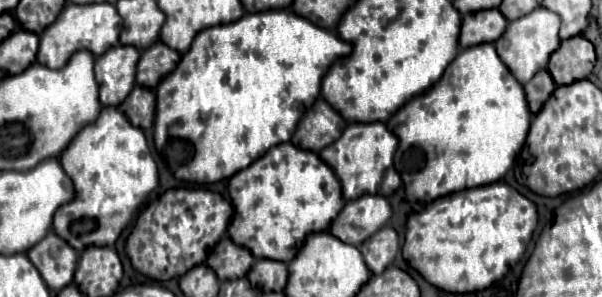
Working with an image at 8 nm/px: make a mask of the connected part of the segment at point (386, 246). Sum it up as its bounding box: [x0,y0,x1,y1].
[359,227,399,275]

